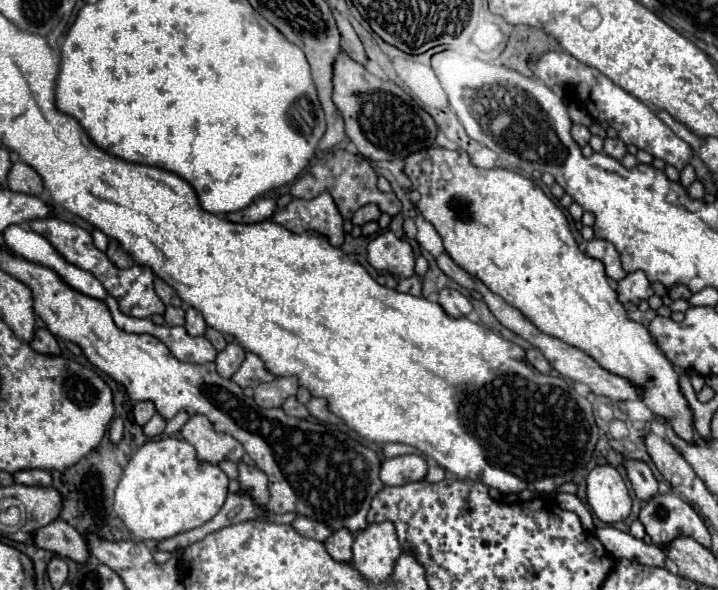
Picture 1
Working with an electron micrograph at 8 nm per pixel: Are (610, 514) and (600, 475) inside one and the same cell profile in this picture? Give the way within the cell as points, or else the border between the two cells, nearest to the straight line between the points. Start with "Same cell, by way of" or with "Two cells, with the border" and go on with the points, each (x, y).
Same cell, by way of (592, 487)

